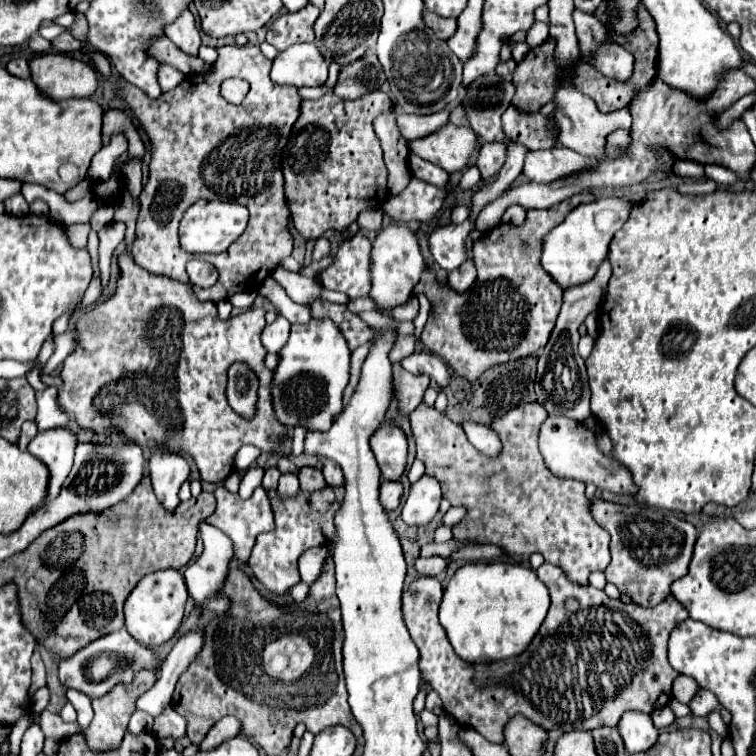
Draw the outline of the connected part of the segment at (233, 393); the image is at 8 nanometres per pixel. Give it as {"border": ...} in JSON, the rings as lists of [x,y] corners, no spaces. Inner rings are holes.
{"border":[[[228,389],[228,401],[230,405],[244,417],[254,415],[254,401],[256,401],[256,389],[248,389],[246,393],[238,393],[238,389]]]}

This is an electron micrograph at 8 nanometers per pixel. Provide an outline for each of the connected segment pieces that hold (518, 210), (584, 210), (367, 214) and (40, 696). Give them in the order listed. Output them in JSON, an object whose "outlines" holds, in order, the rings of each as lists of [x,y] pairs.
{"outlines":[[[[510,207],[510,211],[502,217],[504,223],[510,223],[510,225],[522,225],[526,219],[526,209],[524,207]]],[[[604,197],[572,209],[566,219],[544,237],[540,257],[544,271],[550,273],[552,279],[560,283],[560,287],[580,285],[592,279],[592,275],[598,271],[600,263],[608,255],[608,245],[614,233],[628,221],[632,205],[634,201],[628,197]]],[[[367,209],[358,217],[358,225],[366,230],[379,230],[382,225],[383,210]]],[[[44,686],[42,689],[38,689],[34,693],[34,697],[32,697],[32,711],[34,713],[42,713],[46,709],[48,701],[50,701],[50,691],[48,691],[47,686]]]]}

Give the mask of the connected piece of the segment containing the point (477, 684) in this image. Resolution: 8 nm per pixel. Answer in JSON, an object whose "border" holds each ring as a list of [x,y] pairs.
{"border":[[[544,563],[536,569],[536,575],[550,591],[550,611],[544,619],[540,631],[528,645],[528,649],[506,661],[494,663],[468,663],[460,659],[444,627],[438,621],[438,607],[442,601],[442,583],[436,577],[418,577],[406,589],[404,601],[404,619],[408,631],[420,651],[420,679],[428,683],[444,701],[444,711],[450,713],[460,725],[474,727],[492,743],[502,743],[504,725],[518,713],[526,715],[530,721],[538,723],[546,731],[592,731],[596,727],[616,727],[620,717],[626,711],[652,713],[658,707],[664,707],[672,699],[672,681],[678,677],[678,671],[672,669],[666,657],[666,645],[672,629],[688,619],[686,607],[668,595],[656,607],[640,607],[636,603],[622,603],[620,599],[610,599],[604,591],[598,591],[590,585],[578,585],[566,577],[566,573],[550,563]]]}

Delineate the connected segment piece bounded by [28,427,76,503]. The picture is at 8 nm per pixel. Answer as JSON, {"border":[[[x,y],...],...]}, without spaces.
{"border":[[[62,427],[40,431],[28,445],[28,451],[36,459],[40,459],[48,467],[48,473],[50,473],[46,503],[58,497],[62,483],[66,481],[70,473],[74,449],[76,449],[76,435],[70,429],[62,429]]]}

